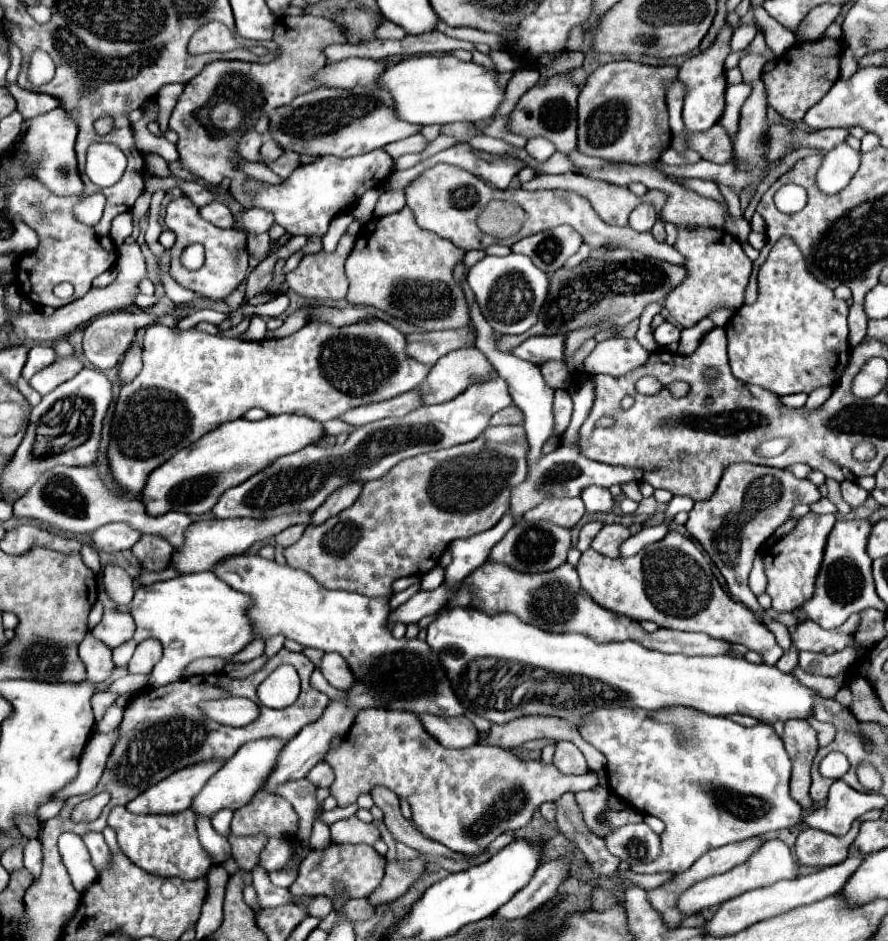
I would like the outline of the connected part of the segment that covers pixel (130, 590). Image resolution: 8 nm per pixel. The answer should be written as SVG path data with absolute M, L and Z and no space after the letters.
M108 565L104 569L104 587L108 597L118 605L118 607L128 607L132 597L134 597L134 583L132 577L118 565Z

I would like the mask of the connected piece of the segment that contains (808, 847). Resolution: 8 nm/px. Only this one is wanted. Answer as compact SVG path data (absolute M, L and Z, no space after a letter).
M854 821L846 835L834 837L832 833L808 827L796 839L796 857L802 865L808 867L838 865L848 857L848 847L858 835L858 829L860 829L860 821Z

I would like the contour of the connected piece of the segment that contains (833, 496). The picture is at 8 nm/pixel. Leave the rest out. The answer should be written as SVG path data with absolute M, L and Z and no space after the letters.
M826 479L826 487L828 487L828 499L838 507L838 511L840 511L842 515L848 515L848 513L850 513L850 507L848 507L848 503L842 499L842 495L840 495L840 483L834 481L834 479Z

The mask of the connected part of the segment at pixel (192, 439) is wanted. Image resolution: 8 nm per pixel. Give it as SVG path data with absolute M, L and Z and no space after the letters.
M380 319L362 321L340 329L328 323L308 323L290 337L262 341L214 337L196 327L176 331L172 327L152 325L146 329L142 343L144 367L132 383L122 387L116 403L112 439L108 447L112 475L122 487L138 495L152 469L162 465L178 449L196 443L204 433L216 429L218 425L244 417L244 413L252 407L260 407L268 415L298 413L314 417L314 421L328 421L352 407L386 401L412 391L428 375L430 365L410 359L404 347L404 335Z

